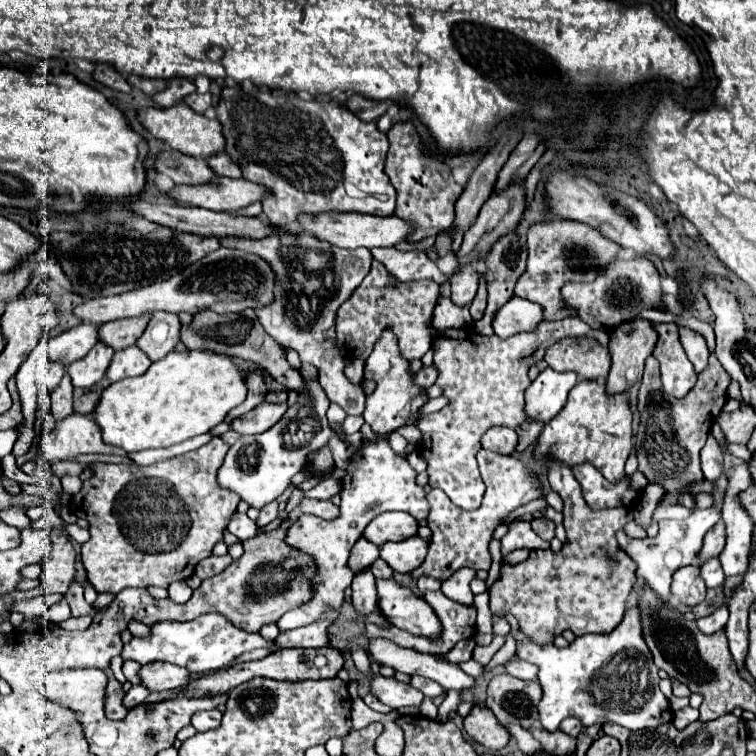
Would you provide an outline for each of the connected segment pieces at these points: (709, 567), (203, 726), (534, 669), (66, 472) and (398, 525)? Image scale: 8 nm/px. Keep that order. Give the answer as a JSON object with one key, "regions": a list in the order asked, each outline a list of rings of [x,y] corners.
{"regions":[[[[712,558],[712,560],[704,562],[700,566],[700,572],[702,572],[702,578],[706,582],[706,588],[718,588],[718,586],[724,584],[724,572],[720,568],[718,558]]],[[[208,710],[208,712],[196,712],[192,718],[192,726],[198,732],[208,732],[218,728],[222,722],[222,712],[220,710]]],[[[514,656],[506,664],[506,668],[508,668],[508,674],[512,674],[512,676],[516,676],[520,680],[538,680],[538,666],[530,664],[530,662],[524,662],[518,656]]],[[[54,462],[52,470],[54,470],[54,476],[58,476],[58,478],[62,478],[62,476],[80,476],[84,466],[78,464],[78,462]]],[[[402,512],[380,514],[364,530],[364,538],[368,538],[378,546],[390,540],[400,542],[416,534],[418,534],[418,520],[412,514],[402,514]]]]}

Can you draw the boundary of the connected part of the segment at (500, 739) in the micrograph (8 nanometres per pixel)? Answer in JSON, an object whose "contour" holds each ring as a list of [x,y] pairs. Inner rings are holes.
{"contour":[[[474,704],[470,714],[464,718],[464,730],[478,744],[490,750],[502,750],[510,742],[510,732],[506,732],[506,728],[494,718],[494,712],[478,704]]]}

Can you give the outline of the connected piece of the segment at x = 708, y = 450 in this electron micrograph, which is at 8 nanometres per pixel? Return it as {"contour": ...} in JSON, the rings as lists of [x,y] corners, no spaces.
{"contour":[[[710,434],[708,440],[706,440],[706,446],[702,448],[700,452],[700,460],[702,460],[702,472],[704,478],[708,482],[716,482],[720,478],[720,474],[724,472],[724,466],[722,466],[722,452],[720,452],[720,446],[716,442],[716,438]]]}

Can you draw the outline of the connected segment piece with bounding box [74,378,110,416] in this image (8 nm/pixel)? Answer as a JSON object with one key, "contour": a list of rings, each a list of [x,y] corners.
{"contour":[[[104,378],[98,384],[94,384],[92,388],[74,388],[74,410],[80,414],[86,414],[86,416],[92,416],[94,406],[98,404],[100,394],[108,384],[110,382]]]}

